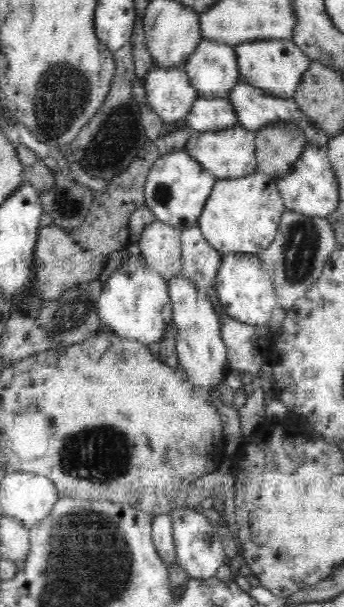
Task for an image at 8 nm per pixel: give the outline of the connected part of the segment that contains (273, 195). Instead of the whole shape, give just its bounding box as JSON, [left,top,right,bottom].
[197,171,286,256]

